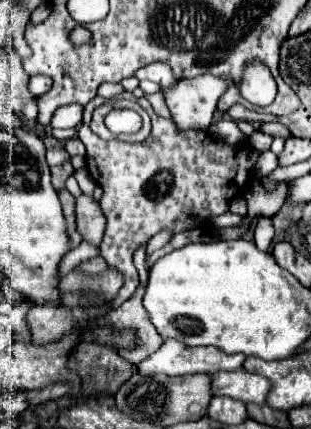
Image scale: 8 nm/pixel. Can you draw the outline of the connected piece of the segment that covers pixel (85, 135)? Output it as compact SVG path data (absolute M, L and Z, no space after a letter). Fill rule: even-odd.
M96 96L84 106L79 140L87 148L85 162L91 178L95 178L99 186L103 186L101 208L107 218L107 230L103 236L101 256L109 266L119 268L125 276L125 286L113 298L115 308L119 308L125 300L133 296L139 286L139 272L133 264L133 252L139 246L145 246L161 230L171 230L171 234L179 234L185 230L193 230L195 226L207 222L211 216L229 212L229 202L233 200L233 196L243 196L249 170L253 168L259 154L247 152L245 144L237 146L237 150L227 144L217 144L209 138L207 132L201 130L179 130L173 120L157 116L145 98L141 98L139 104L151 116L151 136L139 144L119 140L105 142L97 134L93 134L89 126L94 109L105 101ZM111 178L125 180L125 184L121 186L123 196L111 198L107 190L107 182Z

